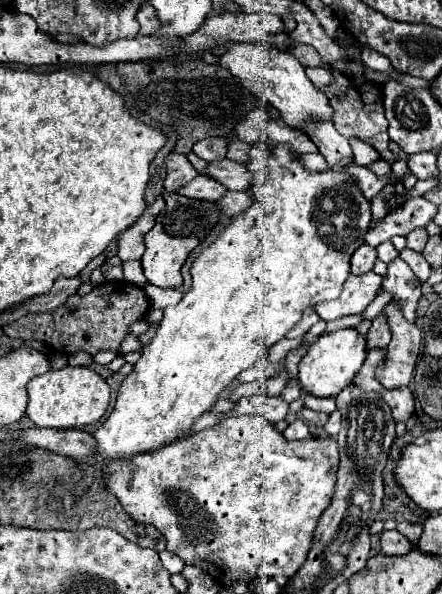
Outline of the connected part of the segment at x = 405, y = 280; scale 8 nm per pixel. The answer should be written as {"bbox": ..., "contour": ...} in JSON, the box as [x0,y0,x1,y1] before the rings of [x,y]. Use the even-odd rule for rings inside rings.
{"bbox":[382,257,422,321],"contour":[[[396,257],[392,263],[388,263],[388,271],[382,281],[382,289],[392,293],[392,301],[398,301],[402,307],[402,313],[408,321],[416,319],[416,305],[418,299],[422,297],[422,287],[408,267],[400,257]]]}

